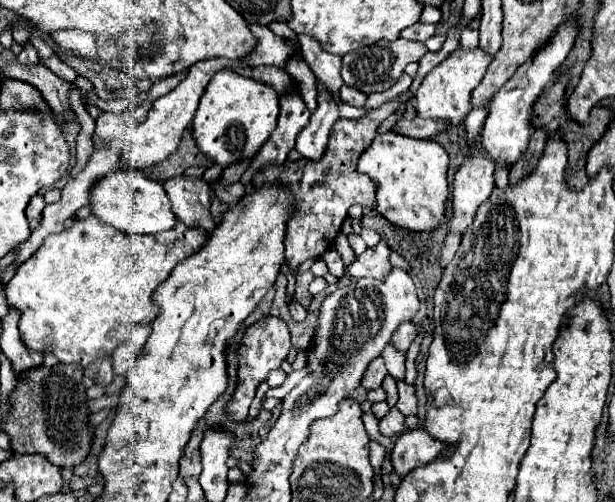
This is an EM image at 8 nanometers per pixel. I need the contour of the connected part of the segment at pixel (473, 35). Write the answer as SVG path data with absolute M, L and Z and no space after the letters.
M479 16L473 18L463 30L461 30L461 46L473 48L479 44Z

